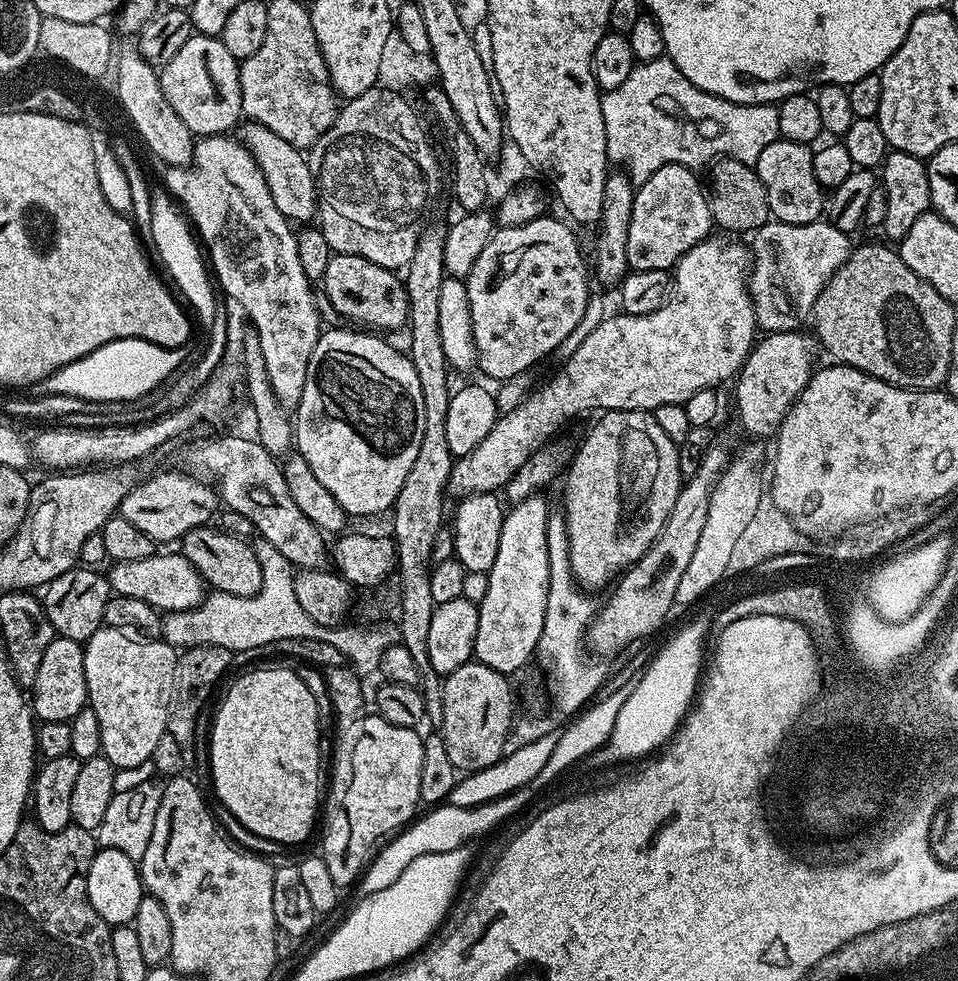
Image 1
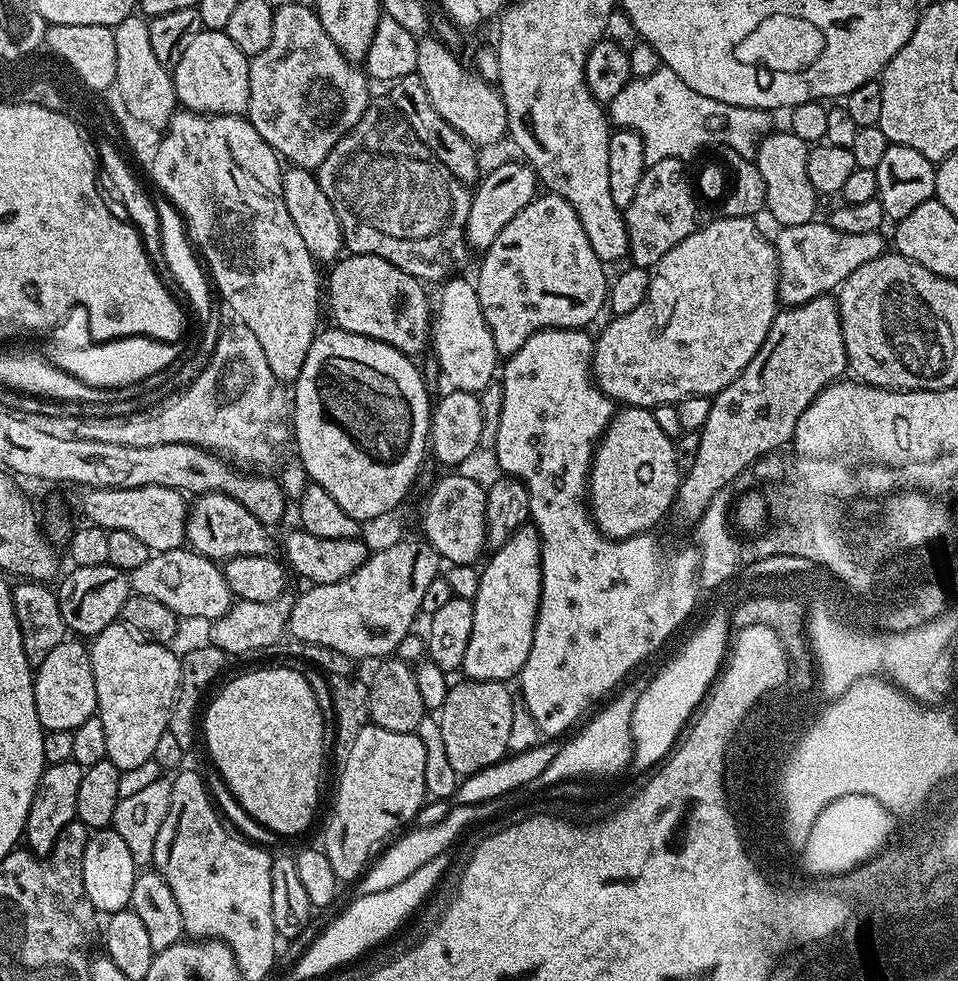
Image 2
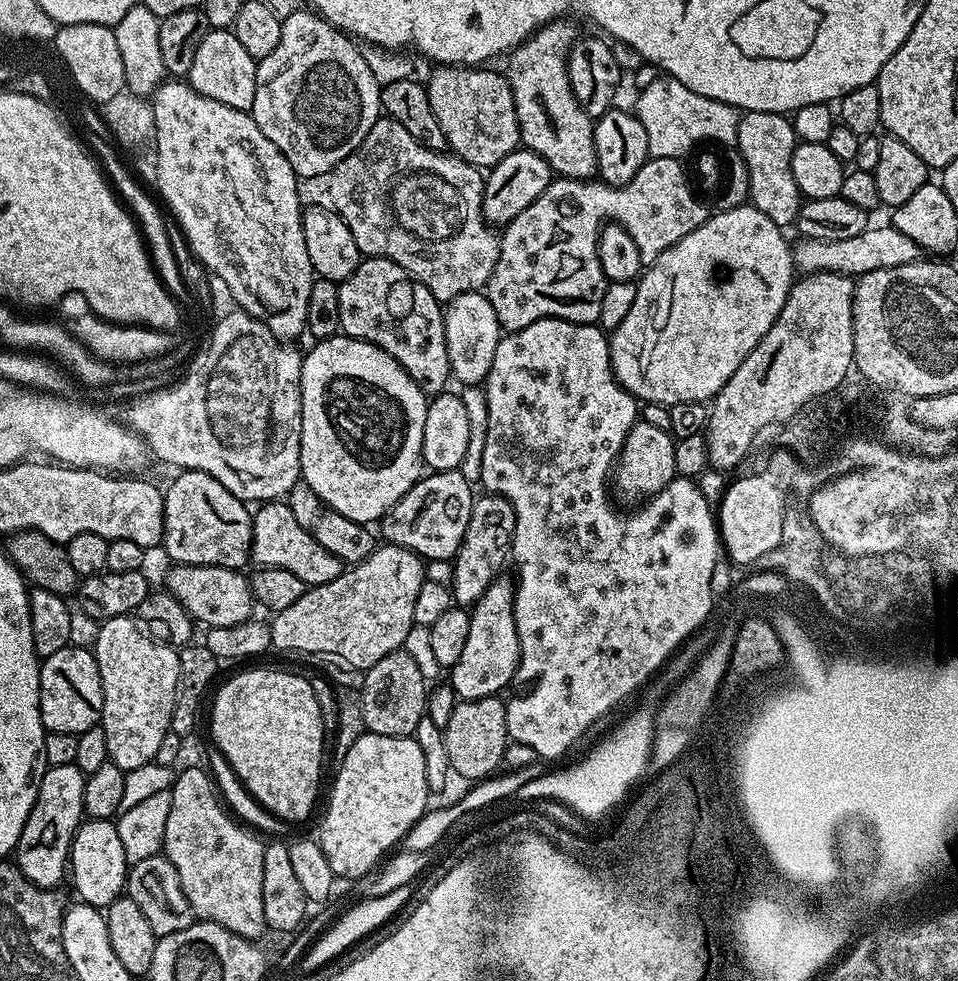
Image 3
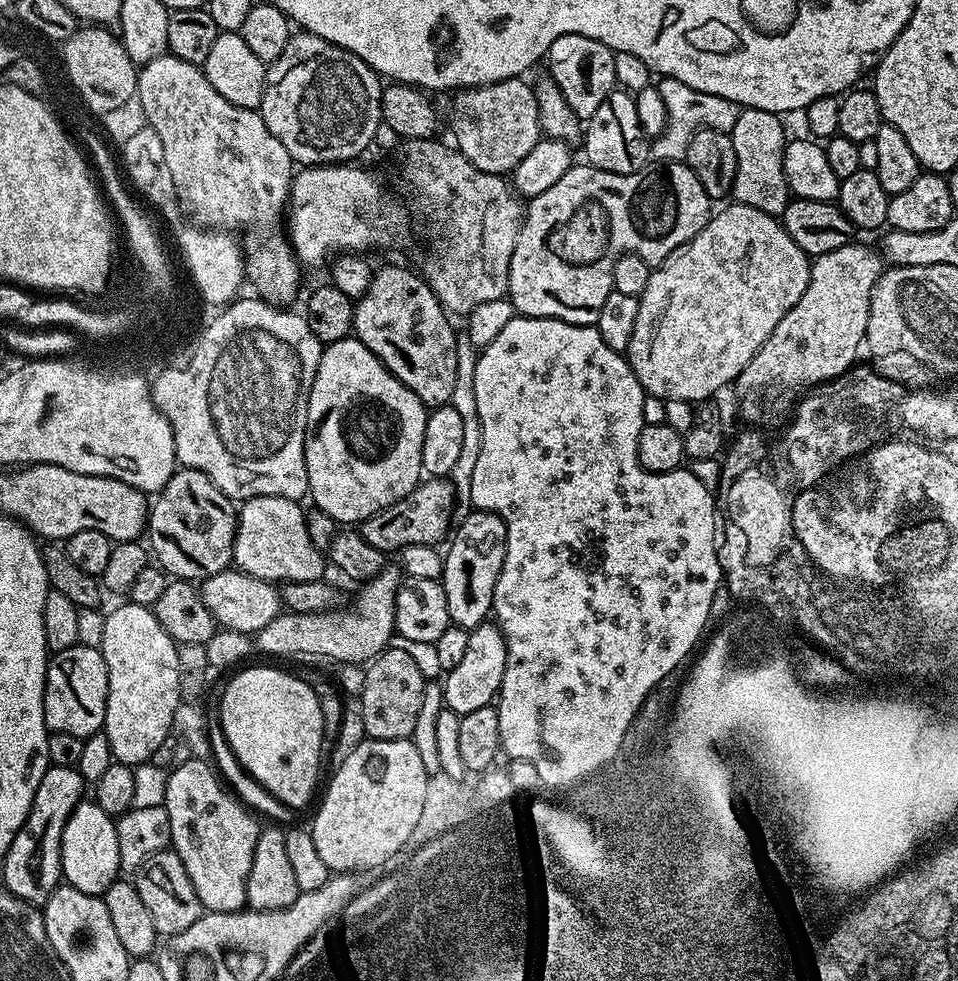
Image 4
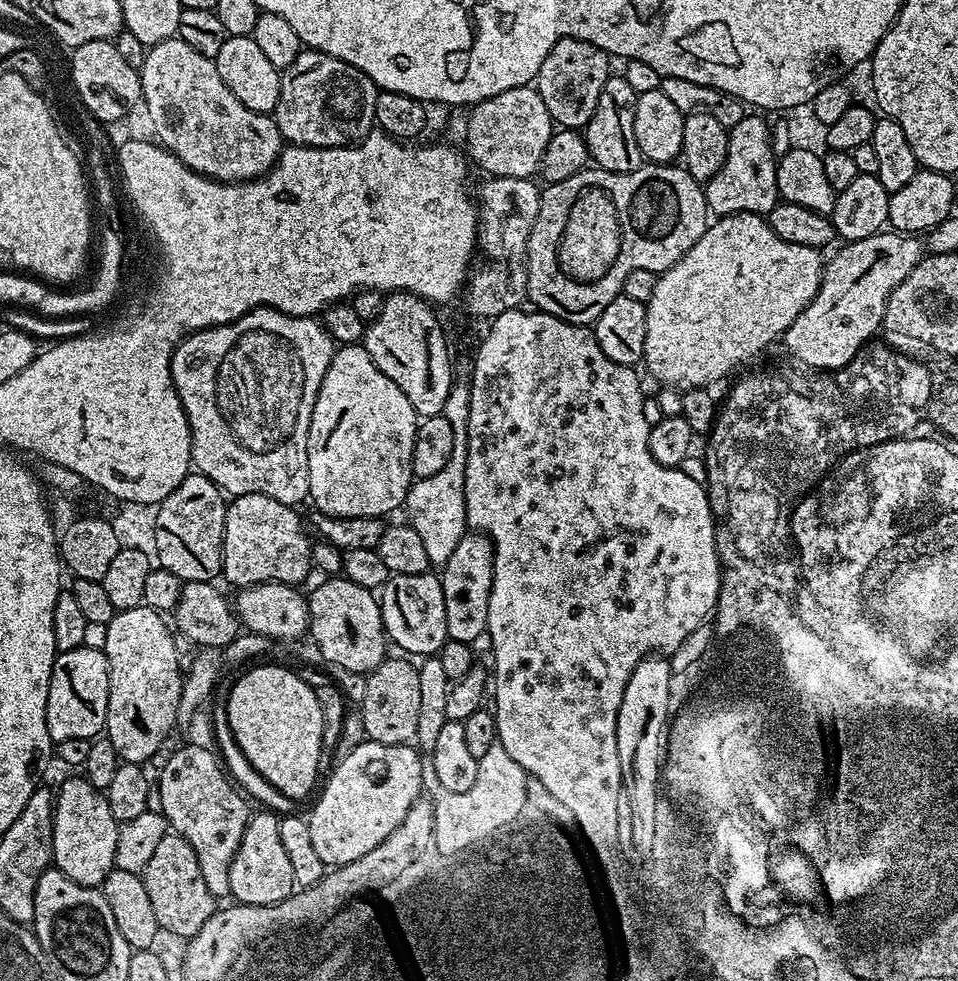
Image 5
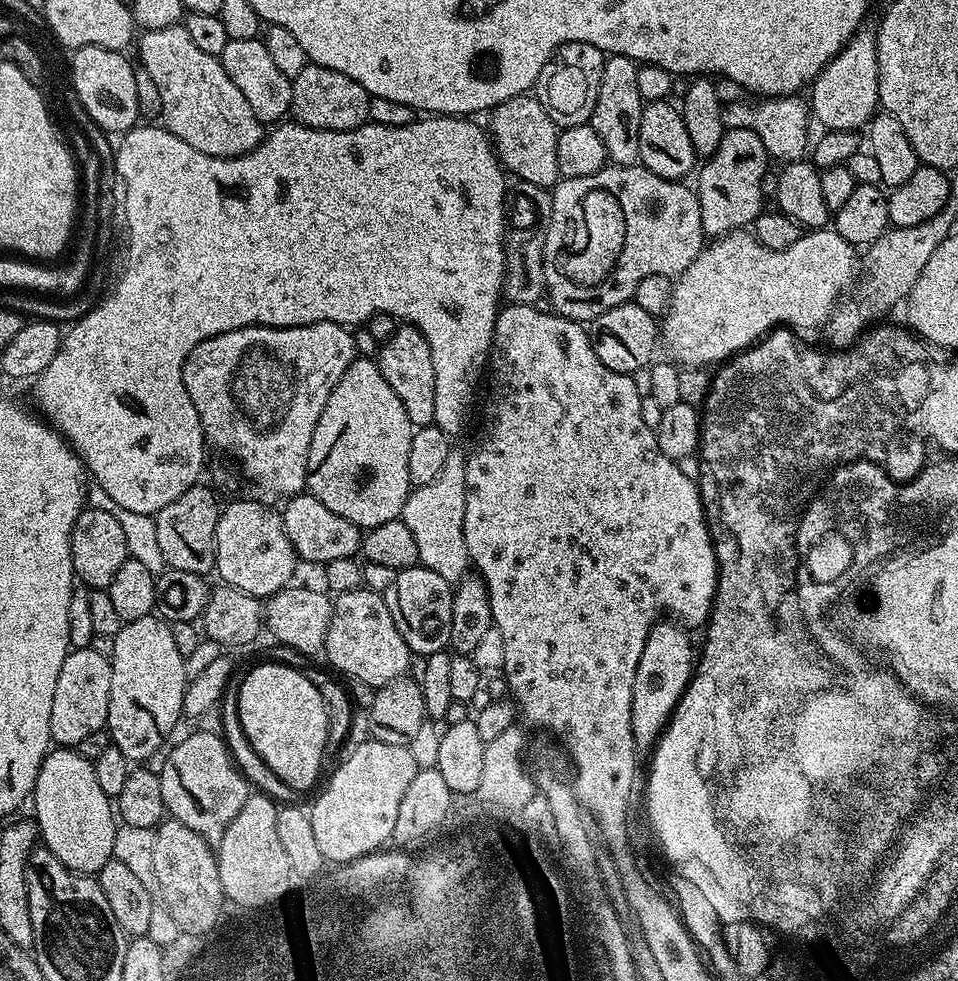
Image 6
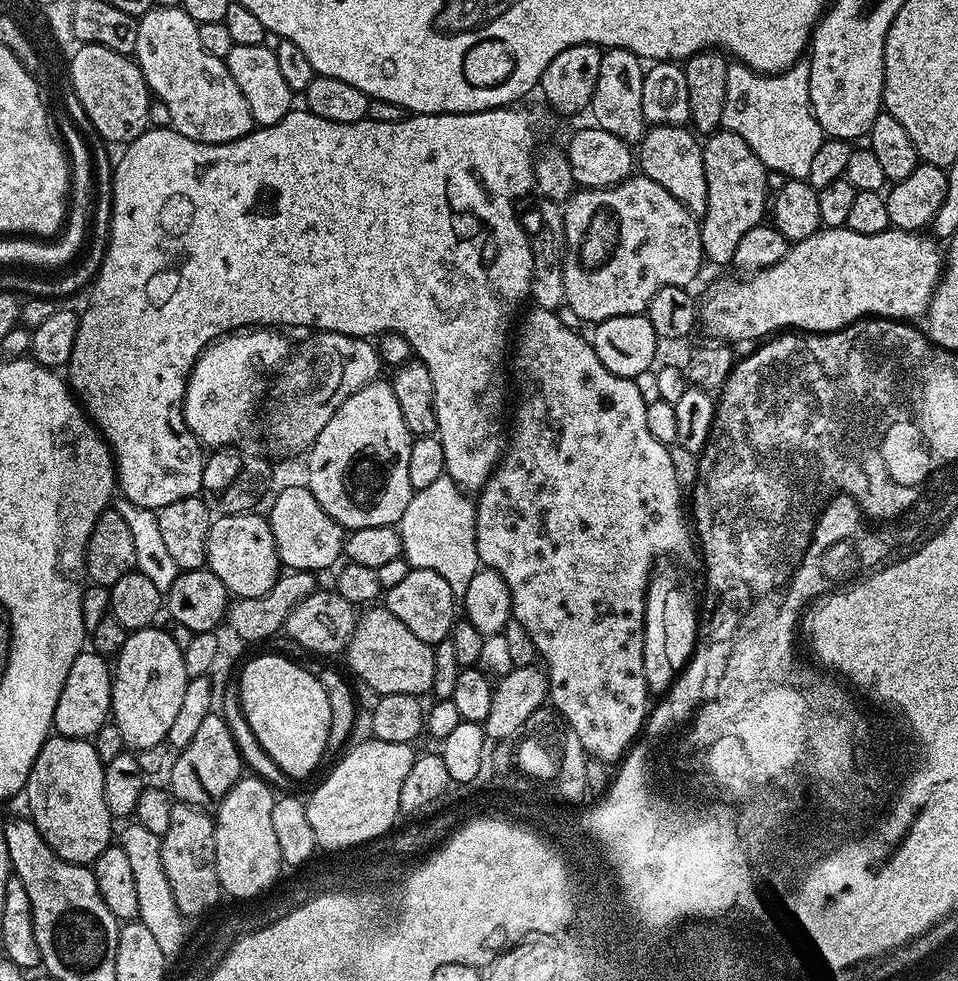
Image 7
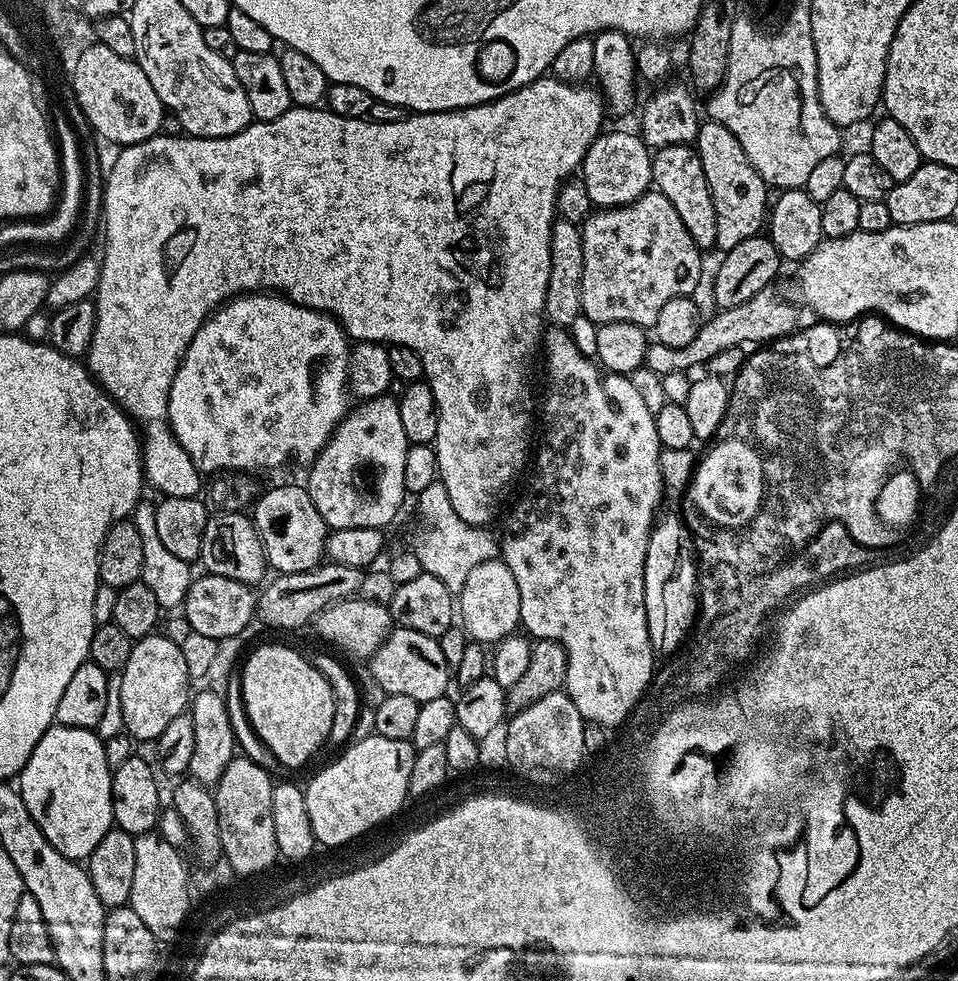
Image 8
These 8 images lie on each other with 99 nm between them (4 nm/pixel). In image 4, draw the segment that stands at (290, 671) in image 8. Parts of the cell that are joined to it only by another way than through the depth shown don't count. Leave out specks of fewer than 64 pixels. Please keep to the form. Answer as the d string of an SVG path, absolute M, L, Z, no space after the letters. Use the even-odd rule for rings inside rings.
M241 667L236 677L224 688L224 693L220 696L220 728L224 731L224 740L228 743L230 751L236 755L236 760L277 800L280 804L285 804L288 808L304 808L312 800L312 795L316 792L316 783L320 780L322 765L320 753L324 746L324 731L322 730L322 706L318 706L318 698L314 690L308 685L307 679L299 680L296 676L291 676L288 672L283 672L280 668L244 668Z

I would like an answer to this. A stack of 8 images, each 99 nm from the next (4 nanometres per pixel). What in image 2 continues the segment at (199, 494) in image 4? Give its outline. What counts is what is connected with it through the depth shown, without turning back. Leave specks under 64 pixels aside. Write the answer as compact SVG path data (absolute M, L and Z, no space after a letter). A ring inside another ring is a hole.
M206 492L195 497L188 510L186 544L193 552L217 562L227 562L236 556L271 556L272 536L269 529L242 502L221 492Z

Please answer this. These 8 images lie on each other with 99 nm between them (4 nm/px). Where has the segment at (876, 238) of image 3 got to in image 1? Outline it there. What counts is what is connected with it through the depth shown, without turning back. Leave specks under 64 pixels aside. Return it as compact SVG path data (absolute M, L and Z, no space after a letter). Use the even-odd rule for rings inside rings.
M819 219L813 224L782 224L769 222L762 225L751 237L750 271L747 273L748 293L752 295L752 305L756 315L756 327L769 332L794 332L801 327L800 323L807 321L812 315L812 307L822 294L826 282L848 260L850 251L849 233L838 230Z

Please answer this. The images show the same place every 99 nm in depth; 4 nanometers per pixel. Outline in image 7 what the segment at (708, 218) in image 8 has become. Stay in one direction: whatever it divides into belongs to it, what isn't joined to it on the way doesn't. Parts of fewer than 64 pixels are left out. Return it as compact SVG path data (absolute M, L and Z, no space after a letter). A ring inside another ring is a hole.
M657 124L649 127L638 145L638 168L643 175L658 182L658 186L670 190L678 202L686 205L693 216L700 218L706 210L706 178L704 149L701 141L696 139L697 133L684 126Z

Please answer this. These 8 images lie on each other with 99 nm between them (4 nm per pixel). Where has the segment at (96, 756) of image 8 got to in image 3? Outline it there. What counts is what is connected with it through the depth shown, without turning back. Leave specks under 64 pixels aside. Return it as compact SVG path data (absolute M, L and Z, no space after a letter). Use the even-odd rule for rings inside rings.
M85 819L76 837L72 839L72 851L70 853L70 884L76 887L76 892L83 903L101 910L107 909L125 891L128 882L128 869L130 865L126 854L122 850L122 838L118 838L118 830L112 820Z

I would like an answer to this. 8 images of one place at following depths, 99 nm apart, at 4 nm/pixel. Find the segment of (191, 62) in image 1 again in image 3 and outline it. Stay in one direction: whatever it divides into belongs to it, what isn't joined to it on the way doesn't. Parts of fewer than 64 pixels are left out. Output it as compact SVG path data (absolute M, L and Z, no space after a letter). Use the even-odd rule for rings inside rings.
M210 30L206 38L202 38L202 46L198 46L198 51L194 53L194 62L190 65L186 80L194 90L198 90L198 94L214 102L222 102L222 106L251 113L257 63L253 56L246 54L242 42L238 42L230 30Z

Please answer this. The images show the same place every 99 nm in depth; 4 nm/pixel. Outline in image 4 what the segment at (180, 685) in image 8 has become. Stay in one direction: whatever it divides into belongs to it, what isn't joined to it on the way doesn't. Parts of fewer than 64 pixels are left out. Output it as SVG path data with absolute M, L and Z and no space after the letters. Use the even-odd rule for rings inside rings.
M133 602L120 604L112 613L104 617L105 630L102 633L100 653L104 656L108 671L108 701L104 715L103 734L110 742L113 757L119 763L139 766L147 765L152 759L154 750L173 731L172 719L177 719L178 709L182 704L180 694L180 667L178 666L178 647L176 641L162 630L162 622L152 613L151 607Z

